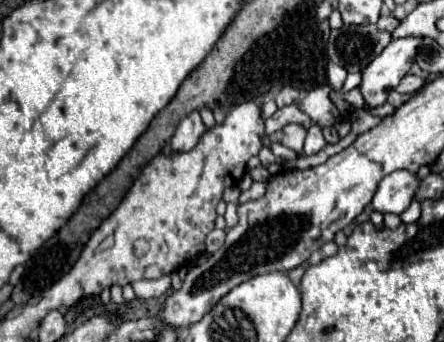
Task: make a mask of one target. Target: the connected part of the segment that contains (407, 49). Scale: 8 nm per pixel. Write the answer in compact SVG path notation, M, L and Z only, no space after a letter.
M420 37L394 39L364 71L360 91L370 107L386 103L390 89L394 89L400 79L410 71L416 55Z

